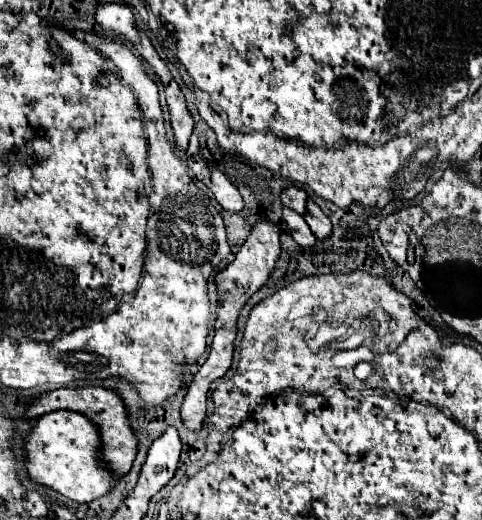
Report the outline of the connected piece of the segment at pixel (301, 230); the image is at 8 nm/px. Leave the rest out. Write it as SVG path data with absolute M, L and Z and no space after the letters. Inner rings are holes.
M284 207L284 221L288 223L288 229L290 229L290 233L298 245L302 245L302 247L314 247L316 245L316 237L310 231L310 227L306 225L302 215Z

